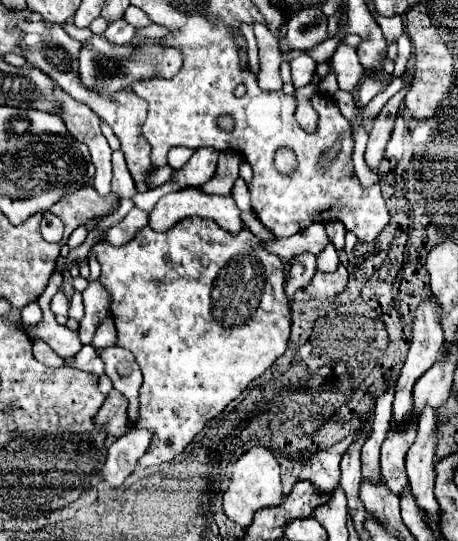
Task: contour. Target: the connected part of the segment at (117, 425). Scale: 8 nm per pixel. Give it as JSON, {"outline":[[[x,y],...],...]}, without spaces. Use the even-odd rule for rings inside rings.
{"outline":[[[113,388],[107,394],[107,400],[101,406],[99,414],[95,416],[95,424],[99,428],[105,428],[109,438],[119,438],[119,436],[123,436],[127,432],[127,428],[129,428],[127,426],[129,424],[129,420],[127,420],[127,404],[129,404],[127,398],[119,390]]]}

